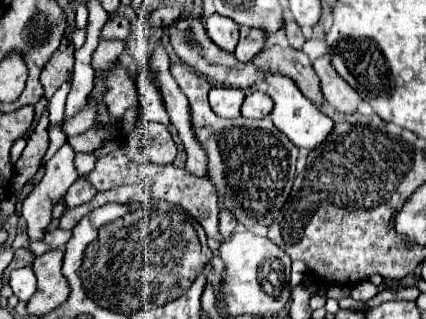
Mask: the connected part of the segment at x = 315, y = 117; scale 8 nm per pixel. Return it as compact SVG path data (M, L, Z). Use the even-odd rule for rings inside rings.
M267 75L265 81L269 85L267 87L267 95L275 101L275 107L271 111L273 125L283 135L287 135L287 139L295 147L305 147L309 151L313 151L315 147L319 147L331 135L331 131L335 127L333 119L329 119L327 115L323 115L307 97L303 97L301 91L295 87L295 83L289 77L283 77L283 75Z

